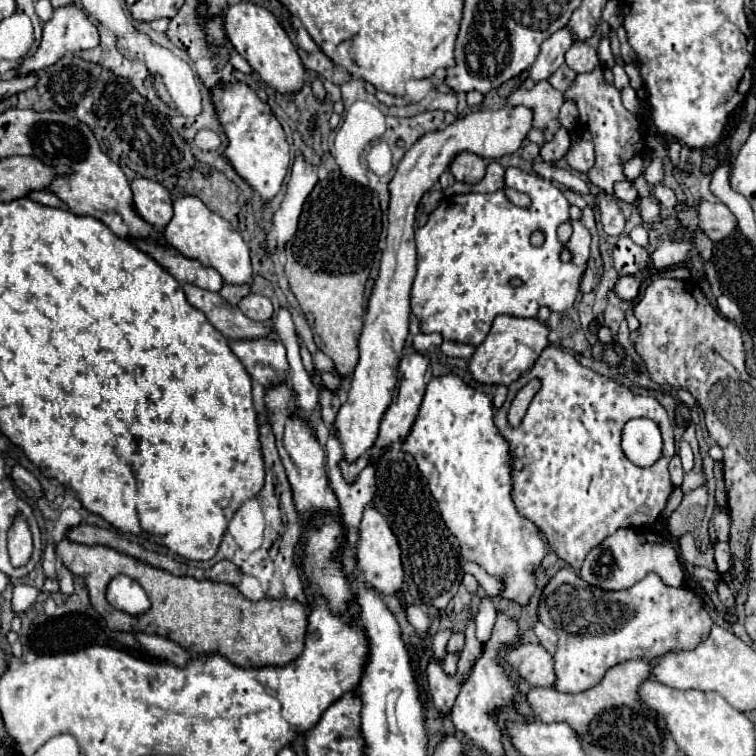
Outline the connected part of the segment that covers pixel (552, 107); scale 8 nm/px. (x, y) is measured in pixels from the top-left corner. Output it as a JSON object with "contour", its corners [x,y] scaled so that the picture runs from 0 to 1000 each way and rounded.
{"contour":[[[725,107],[709,110],[704,118],[685,115],[675,128],[669,128],[672,142],[693,139],[704,147],[704,168],[720,173],[722,189],[730,187],[730,179],[741,171],[738,163],[738,147],[743,142],[746,131],[738,118],[733,118]]]}

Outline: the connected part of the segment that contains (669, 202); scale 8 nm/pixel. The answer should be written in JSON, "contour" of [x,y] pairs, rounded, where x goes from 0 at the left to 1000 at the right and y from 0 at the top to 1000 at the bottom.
{"contour":[[[865,247],[865,261],[873,266],[873,271],[878,274],[894,274],[894,261],[892,261],[892,253],[884,250],[884,247]]]}

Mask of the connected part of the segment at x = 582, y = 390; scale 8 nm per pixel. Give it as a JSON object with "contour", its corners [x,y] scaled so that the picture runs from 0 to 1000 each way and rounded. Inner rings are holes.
{"contour":[[[725,456],[709,475],[706,485],[688,496],[677,509],[672,509],[672,525],[667,536],[653,546],[653,560],[661,567],[661,573],[675,583],[675,594],[680,602],[677,660],[683,673],[722,708],[728,726],[762,755],[770,750],[770,742],[778,734],[778,729],[788,724],[794,716],[799,716],[804,708],[810,708],[815,700],[865,692],[868,684],[881,671],[881,663],[892,647],[884,626],[884,610],[886,597],[894,597],[894,586],[881,541],[865,525],[847,525],[823,507],[767,483],[765,475],[759,475],[759,470],[741,459]],[[701,501],[712,501],[717,512],[701,530],[701,538],[688,565],[677,565],[669,552],[672,538],[680,530],[683,520]],[[839,552],[857,552],[868,557],[876,570],[878,604],[857,620],[844,620],[841,615],[831,612],[828,602],[820,594],[820,567],[831,554]]]}

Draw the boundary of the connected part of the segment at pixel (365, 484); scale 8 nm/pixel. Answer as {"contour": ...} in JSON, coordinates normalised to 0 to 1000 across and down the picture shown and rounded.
{"contour":[[[437,573],[434,586],[434,631],[437,642],[450,663],[450,684],[458,697],[458,724],[455,724],[455,753],[460,761],[471,753],[471,718],[474,718],[474,694],[479,687],[481,671],[492,663],[497,639],[495,639],[495,620],[487,615],[476,628],[468,642],[460,642],[452,628],[450,628],[450,602],[447,602],[447,581],[442,573]]]}

